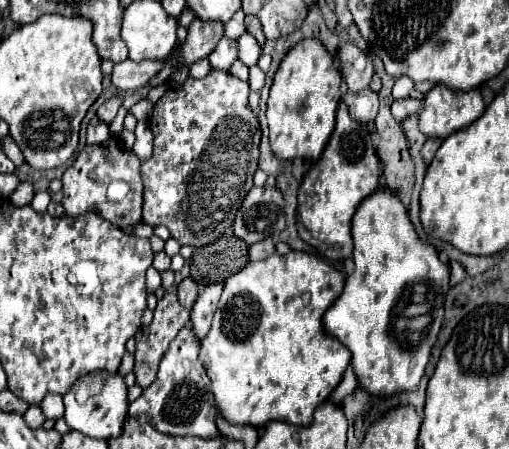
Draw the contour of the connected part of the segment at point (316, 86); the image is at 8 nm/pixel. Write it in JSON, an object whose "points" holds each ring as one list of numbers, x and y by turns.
{"points":[[305,39,285,55,267,99,269,145,279,159,293,161,299,157,317,161,317,157,321,157,335,125,335,113,341,99,339,85,341,73,333,67,333,57,321,41]]}

